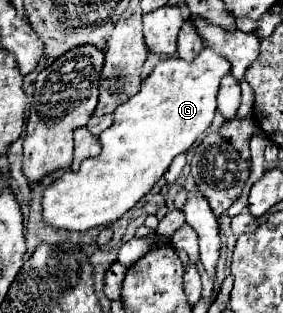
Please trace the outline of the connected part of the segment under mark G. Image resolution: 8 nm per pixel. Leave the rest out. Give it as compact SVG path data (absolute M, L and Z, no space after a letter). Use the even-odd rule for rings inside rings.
M203 47L203 51L193 61L185 61L181 57L161 59L151 71L151 75L141 83L139 91L113 111L113 125L99 135L101 155L85 159L77 173L65 171L65 175L55 179L45 189L43 221L53 229L87 231L91 227L109 225L121 219L163 177L173 157L179 153L187 153L193 143L211 127L217 109L217 91L221 79L229 73L229 61L223 55L217 55L211 47Z

